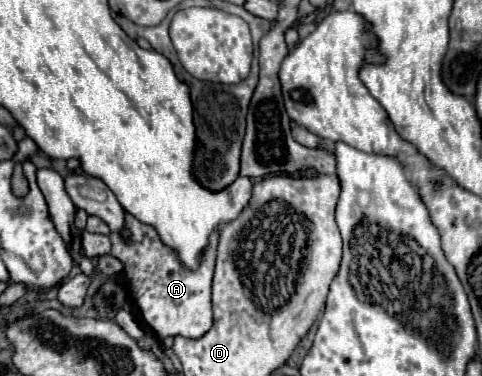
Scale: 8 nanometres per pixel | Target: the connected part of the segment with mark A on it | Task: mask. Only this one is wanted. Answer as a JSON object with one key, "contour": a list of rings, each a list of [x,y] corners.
{"contour":[[[124,212],[124,228],[130,232],[130,236],[124,236],[120,232],[110,234],[112,242],[110,254],[124,264],[126,278],[132,286],[132,294],[136,298],[144,322],[158,334],[158,338],[178,334],[186,338],[204,336],[212,324],[210,286],[218,246],[218,228],[210,234],[208,246],[196,270],[188,270],[186,266],[182,266],[176,250],[168,248],[152,226],[140,224],[140,220],[128,212]]]}

